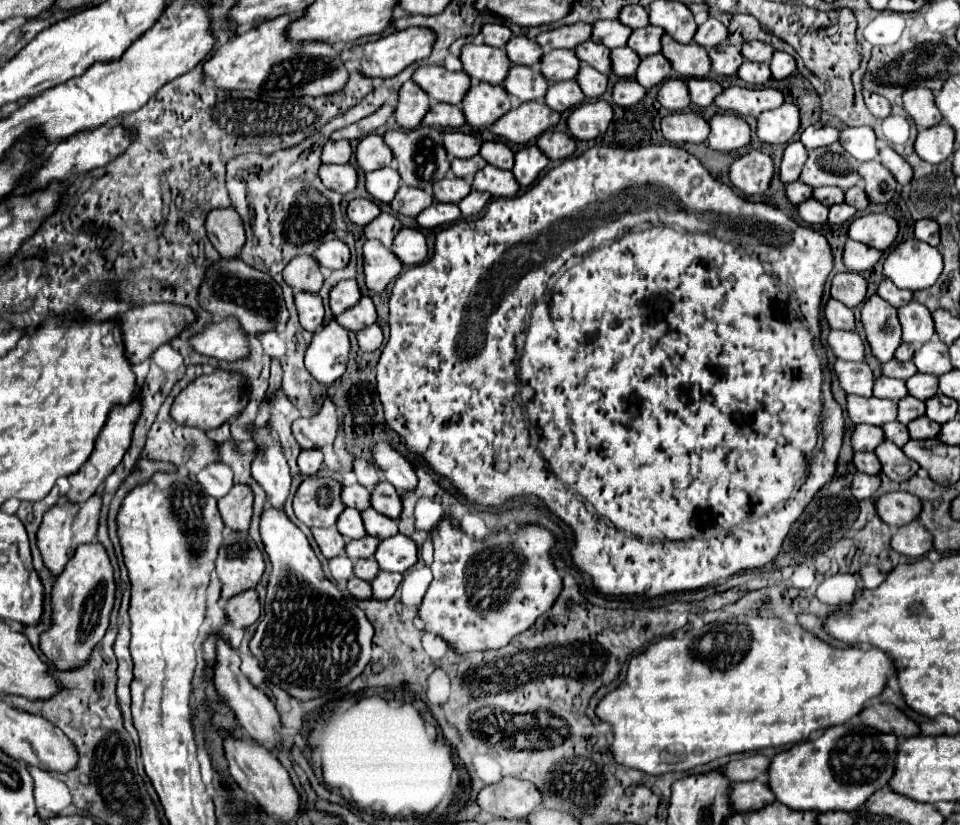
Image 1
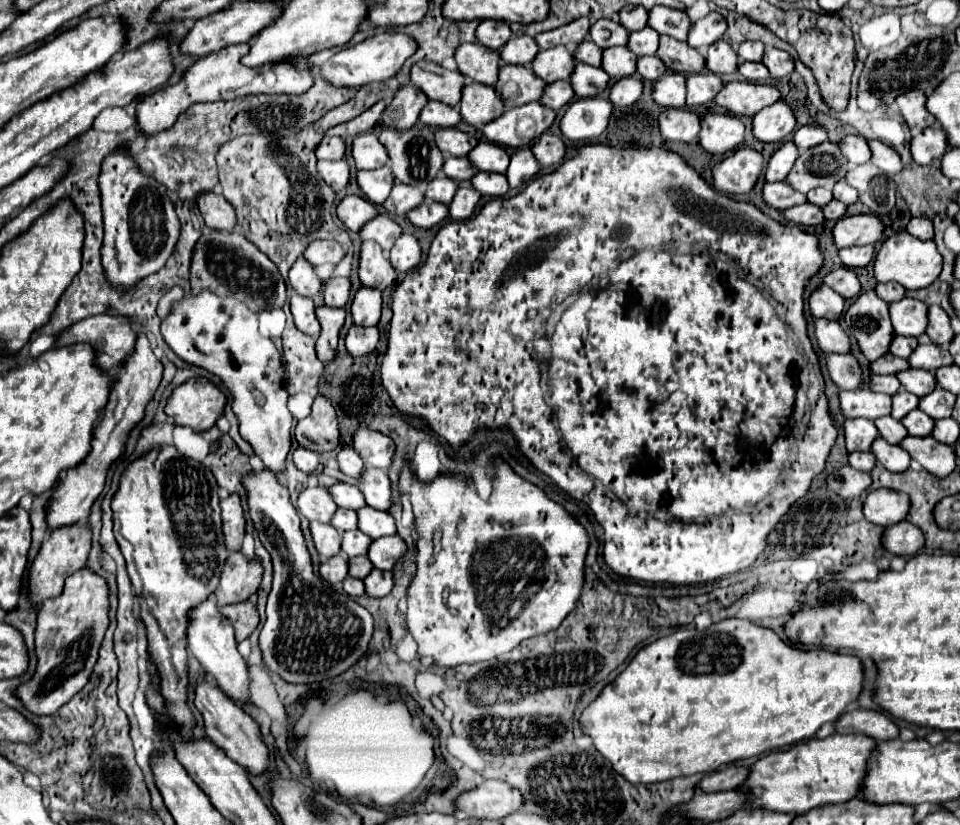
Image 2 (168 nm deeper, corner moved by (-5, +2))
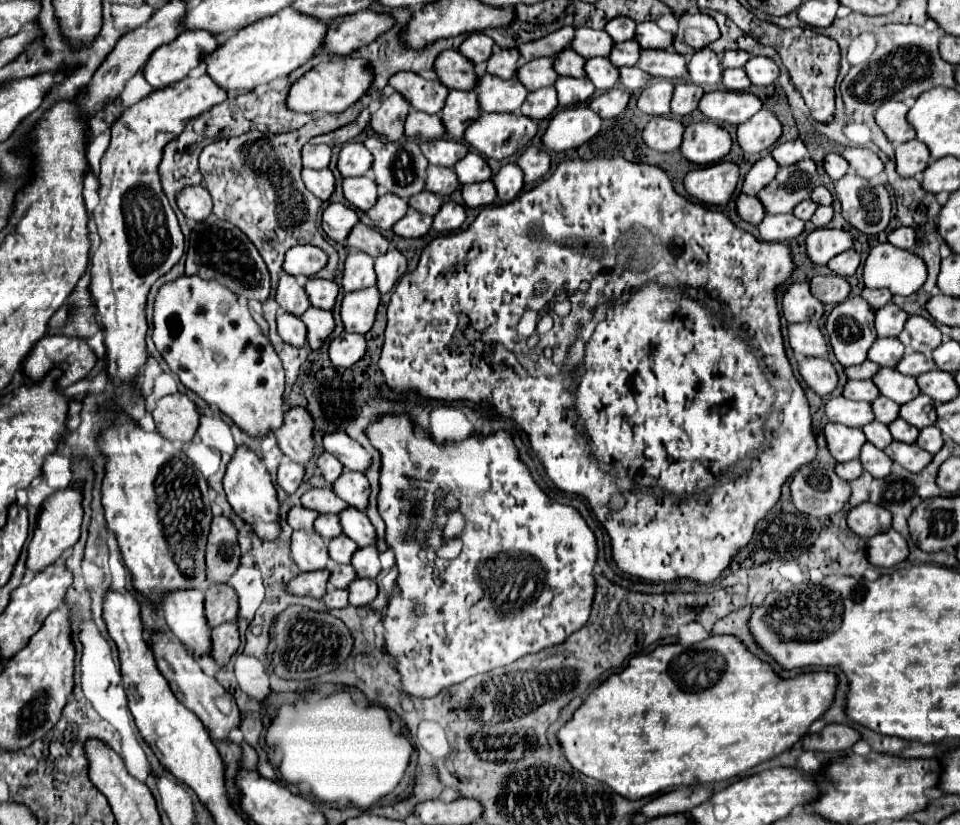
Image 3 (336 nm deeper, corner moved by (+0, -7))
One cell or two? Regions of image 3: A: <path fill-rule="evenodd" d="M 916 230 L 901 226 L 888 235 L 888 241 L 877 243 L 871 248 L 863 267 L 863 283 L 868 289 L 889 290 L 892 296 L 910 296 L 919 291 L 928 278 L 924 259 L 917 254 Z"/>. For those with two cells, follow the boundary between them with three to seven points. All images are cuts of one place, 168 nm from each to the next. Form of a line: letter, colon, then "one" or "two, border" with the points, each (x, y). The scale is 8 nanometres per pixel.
A: two, border (887, 241), (895, 246), (915, 251)

